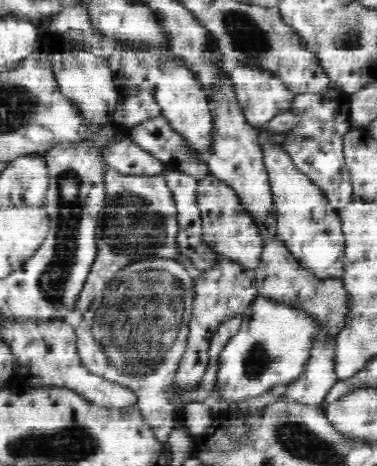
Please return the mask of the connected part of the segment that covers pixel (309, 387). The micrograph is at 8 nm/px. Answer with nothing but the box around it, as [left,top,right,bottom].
[289,347,338,405]

